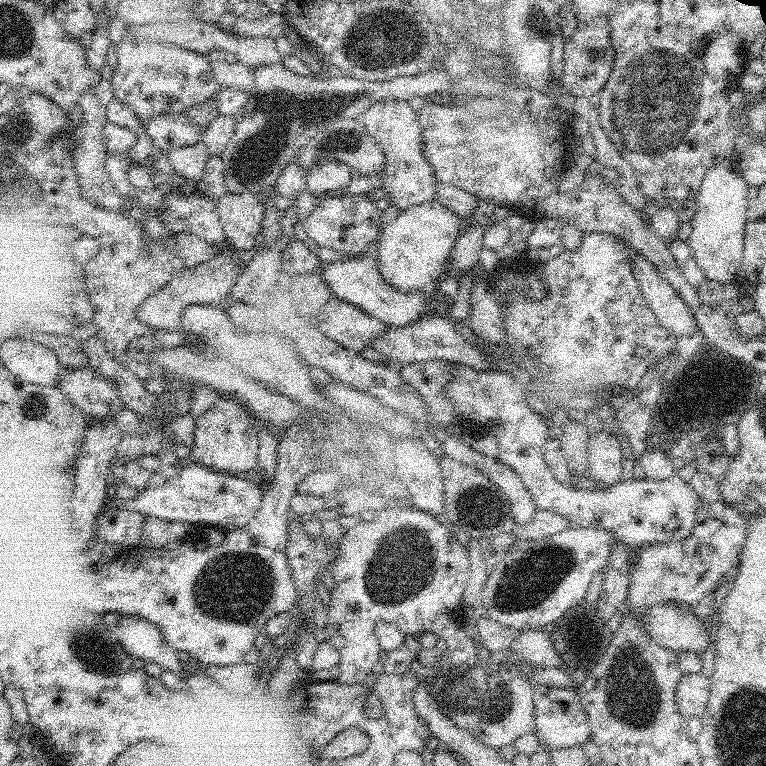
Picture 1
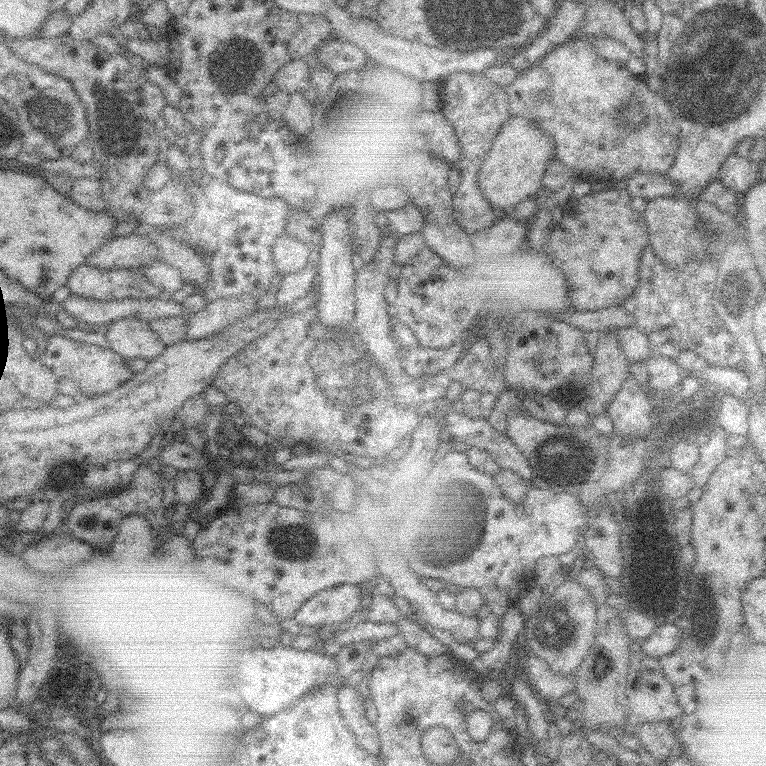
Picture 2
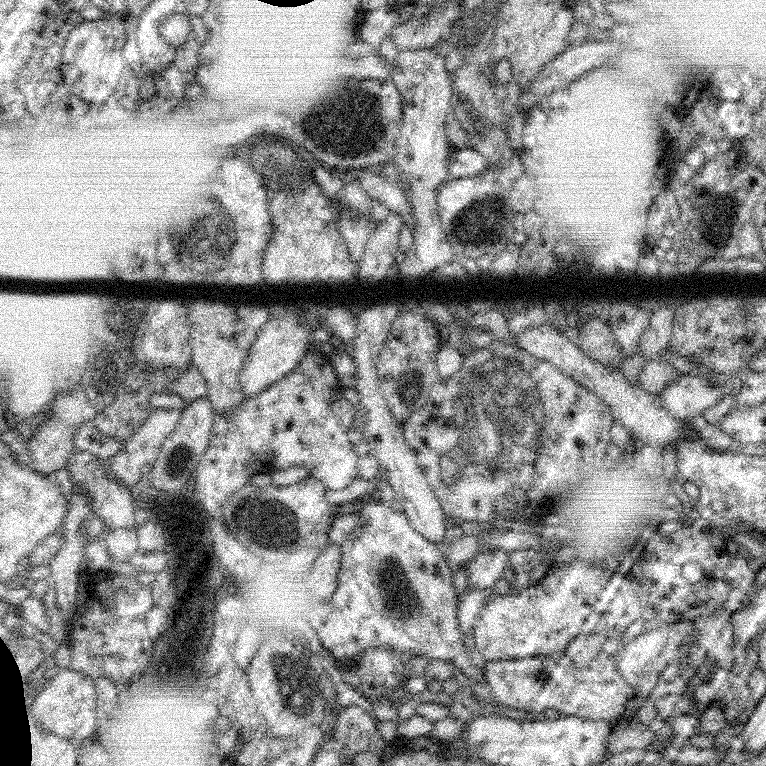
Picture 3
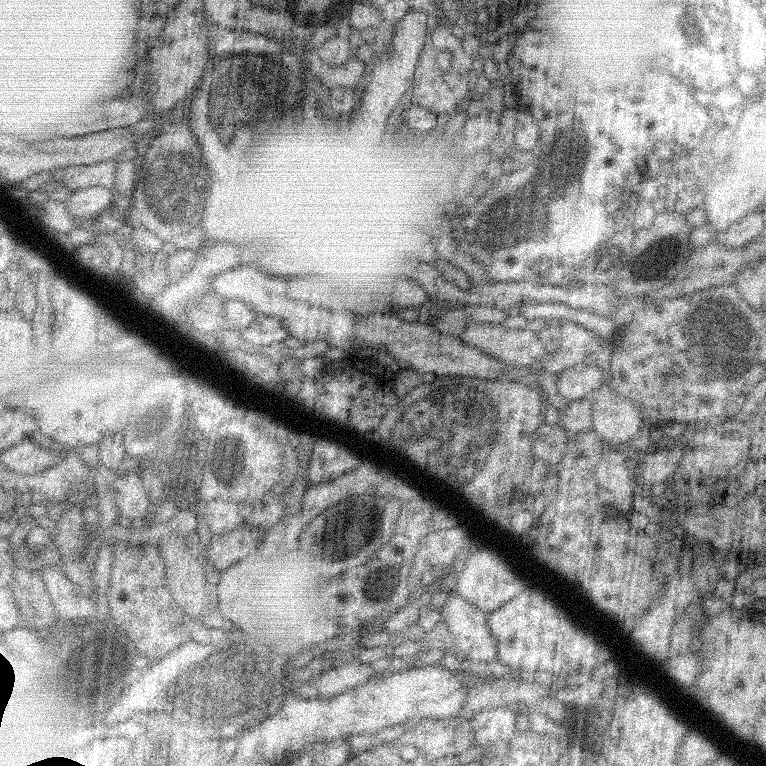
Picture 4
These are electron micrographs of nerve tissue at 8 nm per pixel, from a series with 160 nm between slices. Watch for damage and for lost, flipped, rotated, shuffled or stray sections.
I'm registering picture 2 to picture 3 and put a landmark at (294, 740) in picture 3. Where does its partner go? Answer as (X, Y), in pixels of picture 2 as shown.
(561, 663)

